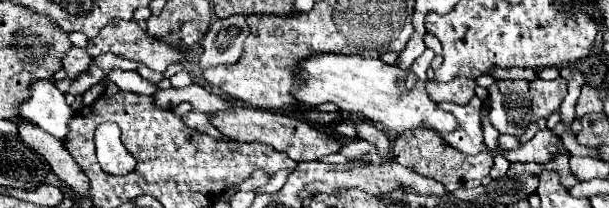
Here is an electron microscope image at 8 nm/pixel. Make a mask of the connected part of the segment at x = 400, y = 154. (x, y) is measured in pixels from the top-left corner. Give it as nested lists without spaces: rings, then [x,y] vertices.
[[[425,127],[405,131],[403,135],[399,135],[393,143],[393,159],[423,177],[443,183],[447,191],[481,185],[481,177],[487,177],[493,167],[493,155],[489,151],[483,151],[477,155],[465,155],[459,149],[449,147],[437,131],[429,131]]]

